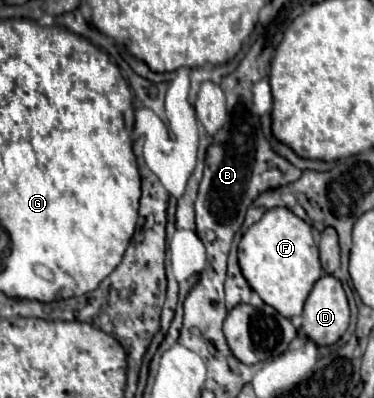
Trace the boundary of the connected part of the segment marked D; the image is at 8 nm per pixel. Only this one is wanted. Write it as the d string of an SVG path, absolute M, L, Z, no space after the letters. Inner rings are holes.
M324 273L312 287L304 313L302 329L316 345L334 345L350 321L350 307L340 279Z

